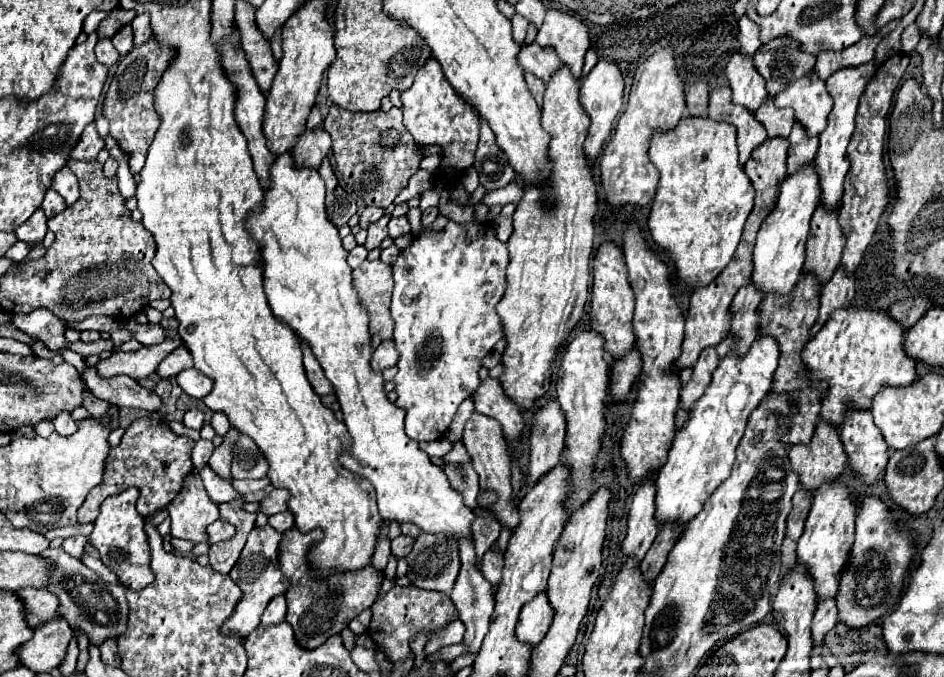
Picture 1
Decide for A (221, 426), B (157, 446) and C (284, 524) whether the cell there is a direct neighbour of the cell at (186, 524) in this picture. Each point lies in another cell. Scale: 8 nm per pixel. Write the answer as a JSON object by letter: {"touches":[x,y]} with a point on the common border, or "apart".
{"A":"apart","B":{"touches":[180,489]},"C":"apart"}

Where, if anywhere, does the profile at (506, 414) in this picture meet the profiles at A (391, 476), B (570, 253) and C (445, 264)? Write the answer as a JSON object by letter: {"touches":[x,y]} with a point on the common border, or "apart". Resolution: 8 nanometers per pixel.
{"A":"apart","B":{"touches":[509,399]},"C":{"touches":[474,388]}}

